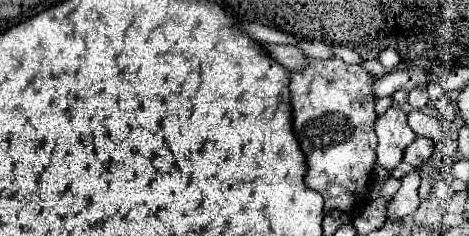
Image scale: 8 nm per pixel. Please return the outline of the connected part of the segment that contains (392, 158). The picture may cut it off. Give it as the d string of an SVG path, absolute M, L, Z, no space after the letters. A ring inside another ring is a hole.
M390 107L384 115L378 117L376 135L378 135L376 163L388 171L398 167L398 163L402 161L404 149L416 137L406 121L406 115L398 107Z

